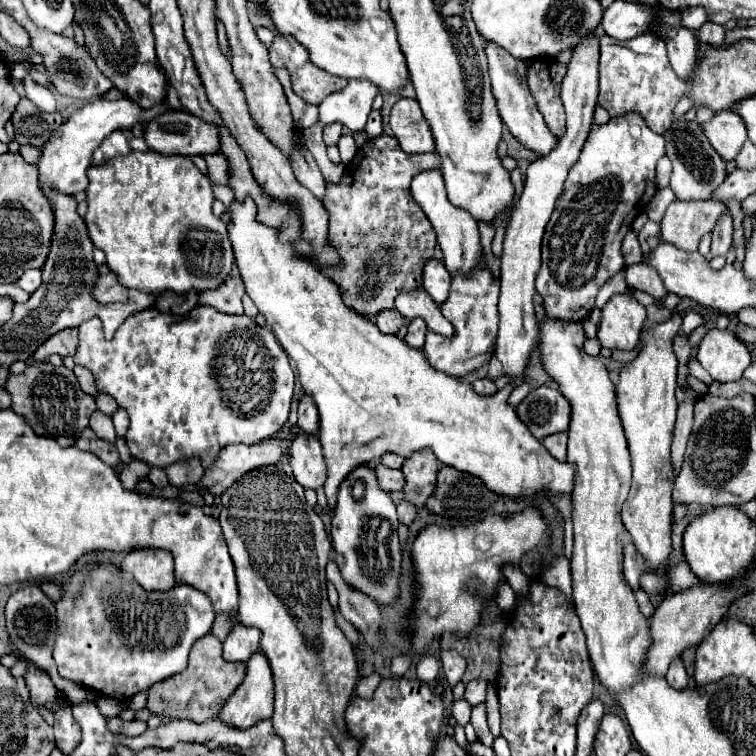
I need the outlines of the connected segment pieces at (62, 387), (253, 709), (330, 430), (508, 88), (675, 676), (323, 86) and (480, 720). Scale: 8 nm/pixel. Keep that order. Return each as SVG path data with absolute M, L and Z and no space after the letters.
M30 363L24 373L20 375L10 375L8 383L6 383L6 391L12 397L12 409L14 413L22 415L34 429L36 435L40 437L54 437L60 445L76 445L76 437L80 437L80 433L88 427L88 419L90 415L96 411L96 403L94 397L90 397L88 393L84 393L74 377L74 373L70 369L62 367L54 367L52 363Z
M262 651L254 653L248 661L248 673L242 685L228 697L218 719L236 729L248 729L262 719L270 719L274 709L274 681L268 659Z
M246 199L246 201L232 201L230 209L226 209L226 213L232 217L230 225L228 225L228 233L230 233L230 241L232 241L232 249L234 249L234 257L236 257L236 265L240 269L240 275L244 279L244 285L246 285L246 293L250 295L250 299L256 303L256 307L260 309L260 313L266 317L266 323L268 327L274 331L276 339L280 341L280 345L284 347L284 351L288 353L290 359L296 359L296 369L300 373L300 383L302 383L302 389L312 395L316 407L318 407L318 415L320 415L320 443L322 443L322 449L324 449L324 459L326 459L326 465L328 465L328 479L324 483L324 489L326 489L326 499L328 499L328 507L330 511L336 507L336 493L338 493L338 487L340 487L340 481L344 481L344 477L356 469L356 465L374 465L380 461L380 457L384 453L398 453L402 457L410 457L412 453L416 451L422 451L422 449L430 449L436 459L442 463L442 465L448 465L448 467L456 467L458 471L464 471L464 473L472 473L476 477L480 477L484 481L484 485L488 485L488 489L492 489L496 495L500 497L512 497L512 499L524 499L524 497L532 497L532 495L542 495L542 497L548 497L548 493L552 495L568 495L572 497L572 485L574 485L574 477L576 477L576 467L570 465L570 463L560 463L556 461L542 445L542 441L538 441L536 437L532 437L532 433L528 433L526 425L516 417L516 411L514 407L508 405L508 397L512 393L512 385L500 389L496 395L492 397L482 397L482 395L476 395L474 389L466 383L460 383L456 377L452 375L446 375L446 373L440 373L436 369L430 367L430 363L426 361L422 349L410 349L408 345L404 345L404 341L398 337L398 335L384 335L380 331L376 331L376 325L358 315L356 311L352 311L350 307L344 305L342 297L340 297L340 289L310 261L302 259L302 257L296 257L292 253L294 249L294 243L280 243L278 241L278 231L268 227L268 225L262 225L256 221L256 203L254 199Z
M486 43L486 55L488 55L490 85L492 85L494 99L498 103L498 113L502 111L502 123L508 127L508 131L518 139L518 143L522 147L538 153L540 157L548 155L556 147L558 137L552 135L552 131L546 127L544 117L536 107L536 101L526 83L524 61L512 57L506 49L502 49L500 45L494 45L494 43Z
M676 657L676 661L672 661L672 665L668 667L668 673L666 673L666 679L676 689L684 689L688 685L688 675L686 675L682 657Z
M276 35L270 51L272 51L272 65L276 69L288 67L294 93L312 105L320 105L330 93L336 93L346 87L344 77L330 75L320 67L316 67L310 61L308 51L294 37Z
M480 703L476 707L472 707L472 717L470 717L474 729L476 729L476 735L478 739L486 745L486 747L492 747L492 735L490 735L490 729L488 729L488 723L486 723L486 707Z

